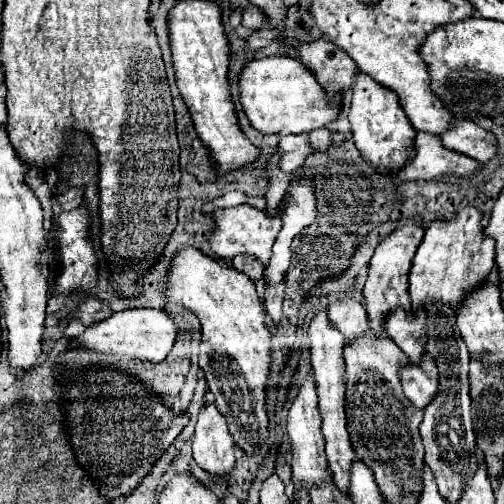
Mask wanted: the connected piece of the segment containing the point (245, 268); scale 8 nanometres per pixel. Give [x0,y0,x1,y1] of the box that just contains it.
[232,254,264,282]

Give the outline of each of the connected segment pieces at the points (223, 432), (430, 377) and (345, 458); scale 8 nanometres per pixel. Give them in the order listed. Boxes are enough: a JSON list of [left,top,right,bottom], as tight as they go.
[[192,404,234,476],[398,354,438,408],[308,310,354,492]]

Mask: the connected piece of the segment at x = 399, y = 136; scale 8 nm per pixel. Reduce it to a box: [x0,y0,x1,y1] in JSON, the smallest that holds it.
[348,72,416,172]

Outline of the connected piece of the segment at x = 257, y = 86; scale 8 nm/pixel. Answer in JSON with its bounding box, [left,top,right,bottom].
[238,54,340,134]

